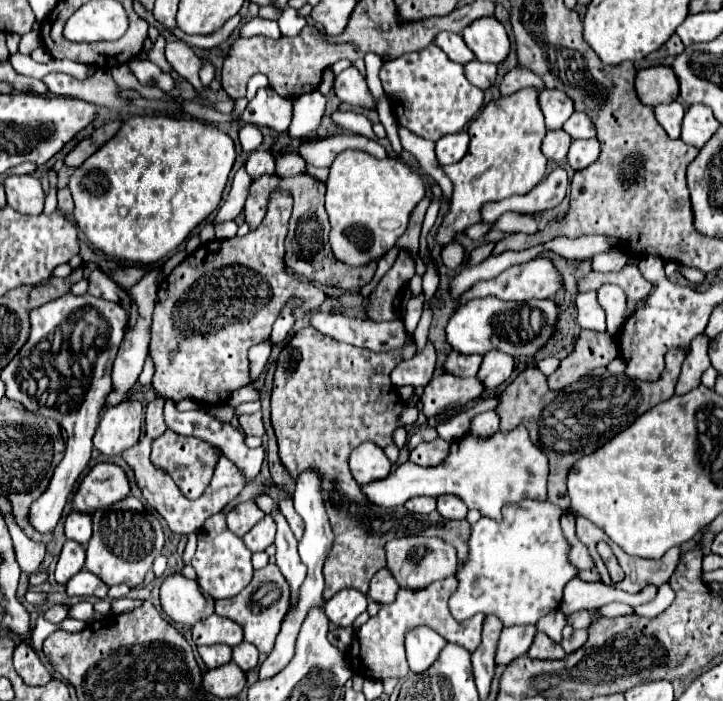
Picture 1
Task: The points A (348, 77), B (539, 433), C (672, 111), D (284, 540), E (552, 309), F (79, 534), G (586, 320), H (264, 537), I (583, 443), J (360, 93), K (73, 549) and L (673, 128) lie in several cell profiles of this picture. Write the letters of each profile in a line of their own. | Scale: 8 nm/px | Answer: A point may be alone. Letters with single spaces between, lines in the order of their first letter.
A J
B I
C L
D
E
F
G
H
K

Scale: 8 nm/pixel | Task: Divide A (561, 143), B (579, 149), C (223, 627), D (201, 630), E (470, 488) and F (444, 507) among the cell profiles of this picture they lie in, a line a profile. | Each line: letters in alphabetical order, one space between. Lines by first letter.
A
B
C D
E
F

